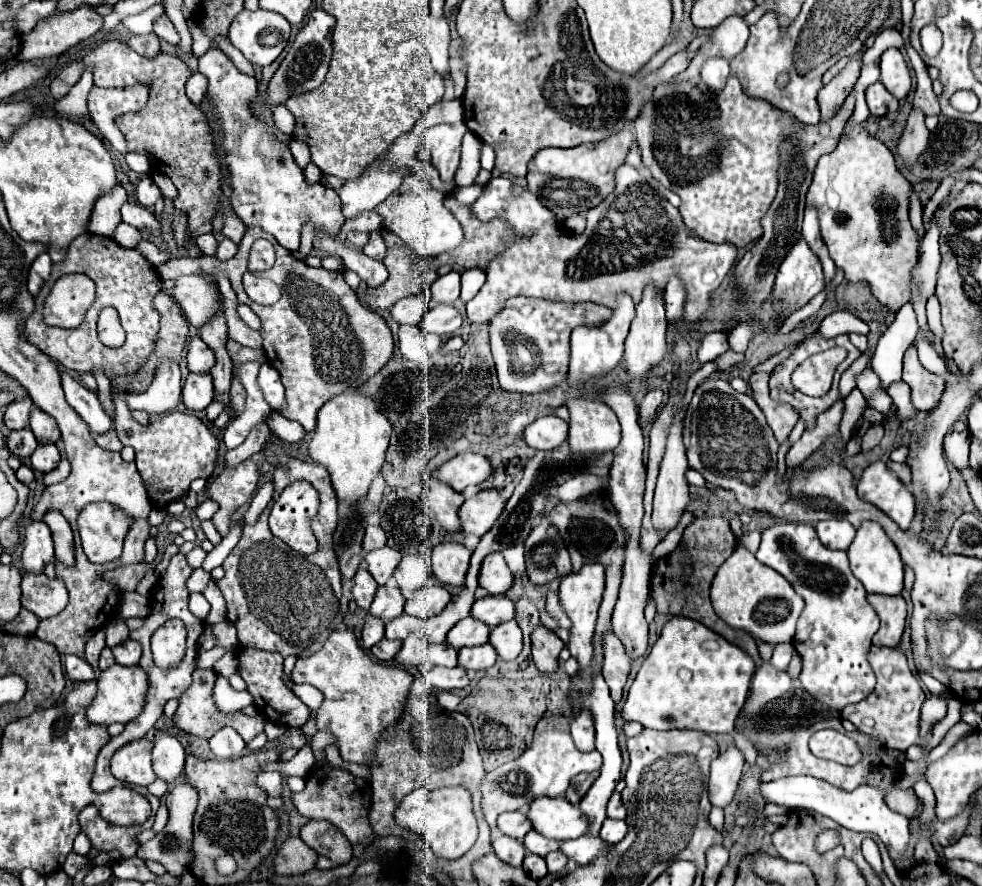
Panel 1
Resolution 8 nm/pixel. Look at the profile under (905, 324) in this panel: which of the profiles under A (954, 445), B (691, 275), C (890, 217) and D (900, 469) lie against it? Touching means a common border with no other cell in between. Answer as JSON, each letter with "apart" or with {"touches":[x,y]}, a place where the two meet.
{"A":"apart","B":"apart","C":{"touches":[901,306]},"D":"apart"}

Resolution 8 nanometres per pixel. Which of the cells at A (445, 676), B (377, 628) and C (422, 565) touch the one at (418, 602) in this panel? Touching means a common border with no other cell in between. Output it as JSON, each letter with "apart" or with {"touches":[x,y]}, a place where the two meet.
{"A":"apart","B":"apart","C":{"touches":[417,590]}}

